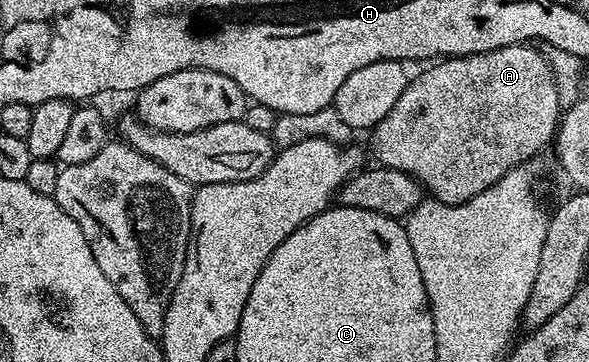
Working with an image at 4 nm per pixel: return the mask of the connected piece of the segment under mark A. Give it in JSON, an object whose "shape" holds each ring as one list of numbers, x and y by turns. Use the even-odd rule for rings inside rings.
{"shape":[[534,44,501,46,483,54,469,54,463,58,444,58,427,65,430,67,419,78,417,76,411,77,410,83,400,95,400,100,396,100,392,112,388,112,388,116,384,116,384,120,380,120,380,124,374,126,372,133,369,135,369,138,371,137,370,150,374,153,375,158,373,161,377,165,396,168,400,172,412,176,424,187,425,193,433,201,455,206,472,200,472,196,480,196,480,192,492,188,492,184,496,184,496,180,503,178,507,172,534,160,530,158,536,157,549,142,551,145,555,141,560,115,564,110,562,95,558,92,555,70,550,66,549,57,545,53,541,54,536,47,537,45]]}

